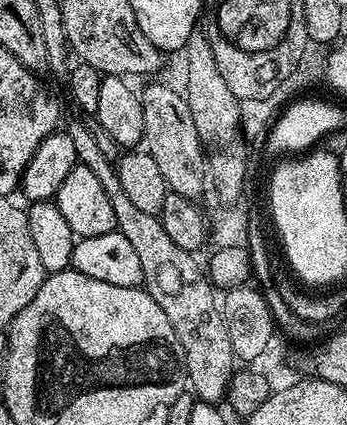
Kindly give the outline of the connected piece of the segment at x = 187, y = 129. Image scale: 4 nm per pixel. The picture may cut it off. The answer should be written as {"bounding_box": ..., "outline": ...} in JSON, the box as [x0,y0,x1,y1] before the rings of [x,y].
{"bounding_box":[141,81,207,201],"outline":[[[149,81],[149,83],[145,87],[145,91],[143,90],[143,94],[141,95],[141,104],[143,105],[143,133],[145,134],[145,138],[143,140],[144,150],[149,152],[151,157],[155,159],[157,165],[159,165],[160,172],[163,173],[163,179],[166,182],[168,190],[175,195],[182,195],[183,197],[187,197],[188,199],[197,201],[200,200],[200,195],[205,191],[205,185],[207,189],[207,151],[203,146],[203,142],[200,139],[200,135],[197,129],[195,129],[194,118],[191,117],[191,110],[188,108],[188,101],[185,98],[184,94],[180,90],[177,91],[173,87],[168,87],[165,83],[153,83],[157,81]]]}

